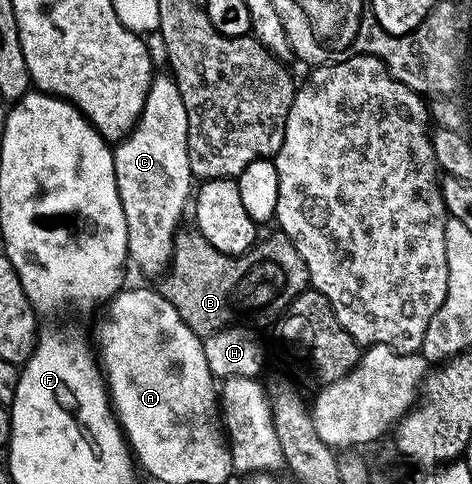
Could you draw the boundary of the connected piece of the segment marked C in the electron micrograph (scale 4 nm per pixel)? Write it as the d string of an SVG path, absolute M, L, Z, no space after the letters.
M153 75L152 85L146 94L146 106L142 106L142 114L132 131L115 145L112 161L118 198L122 202L122 214L126 218L129 261L133 265L136 263L146 275L159 277L167 272L172 262L172 247L181 227L180 219L184 216L184 207L187 204L189 207L194 196L194 177L188 157L186 106L182 106L182 94L178 94L178 86L171 75Z

